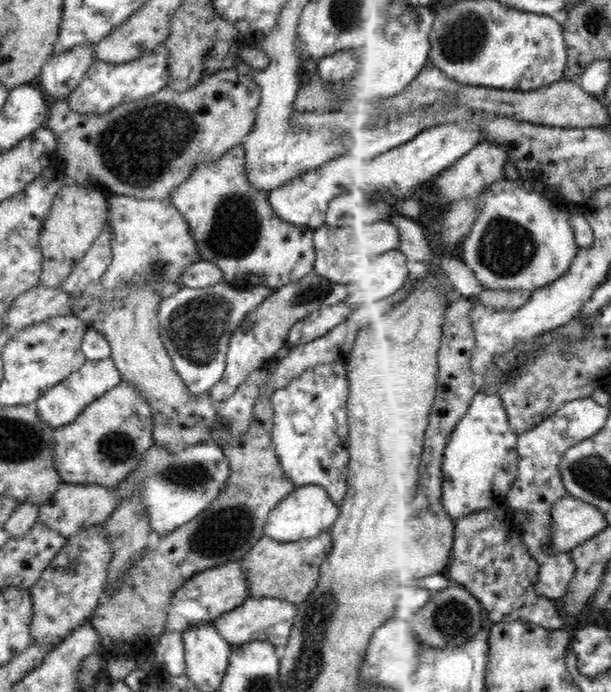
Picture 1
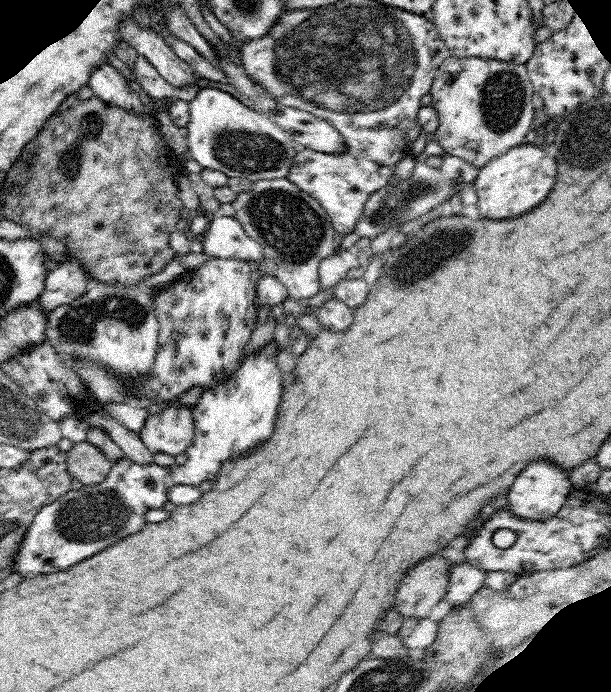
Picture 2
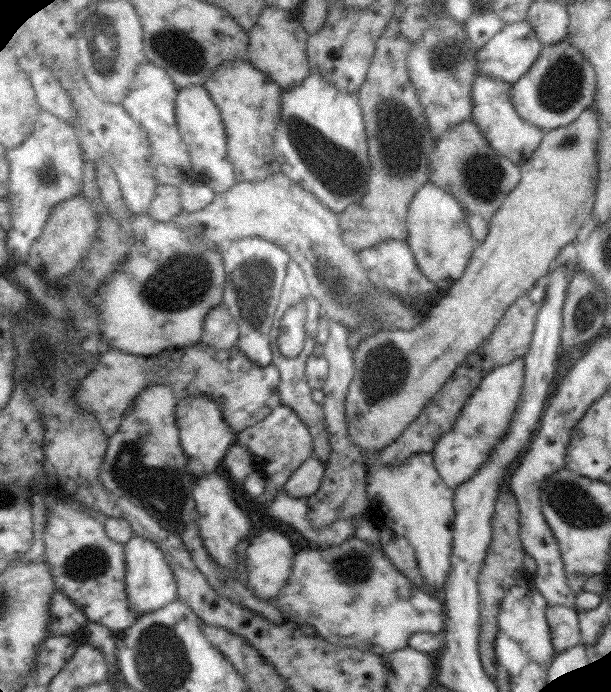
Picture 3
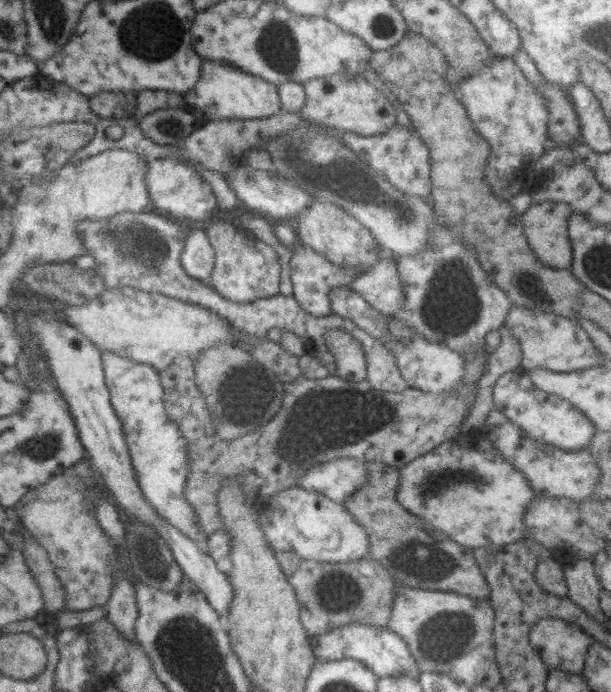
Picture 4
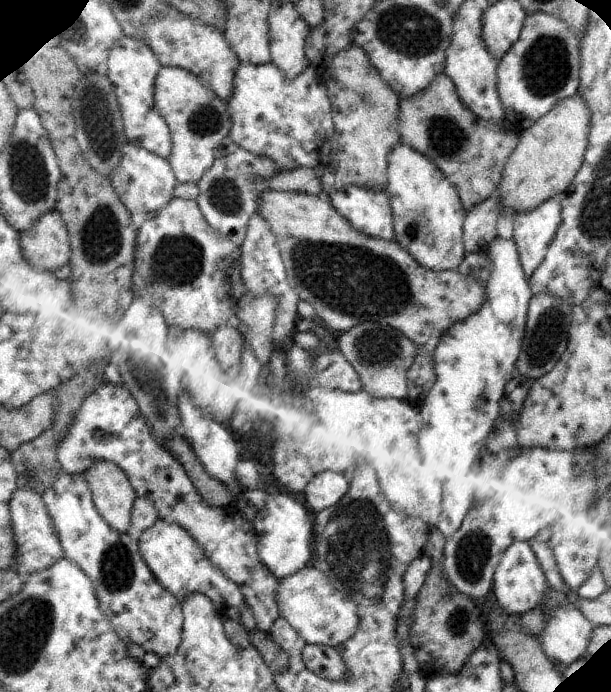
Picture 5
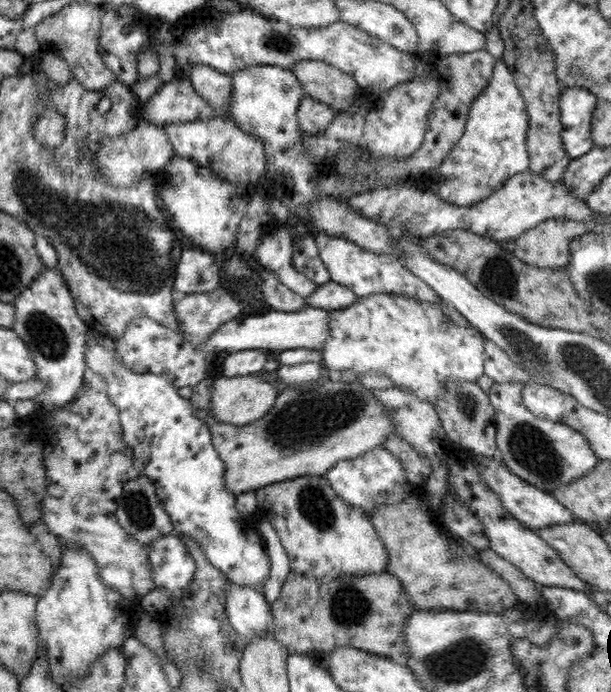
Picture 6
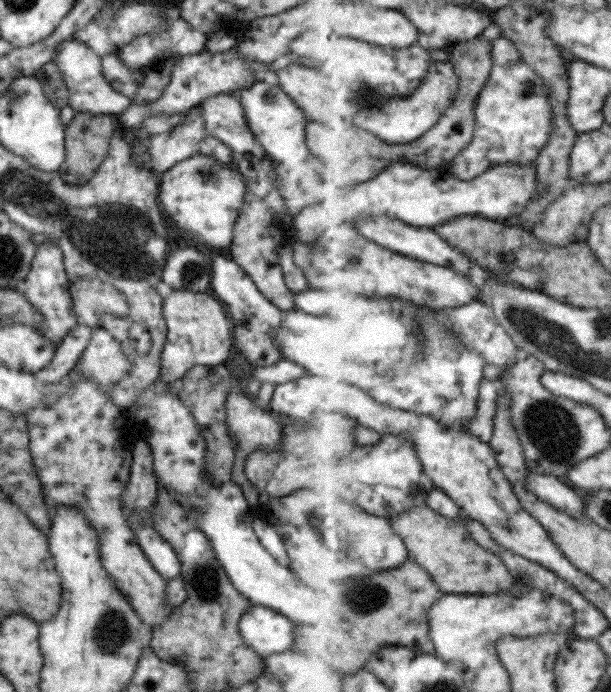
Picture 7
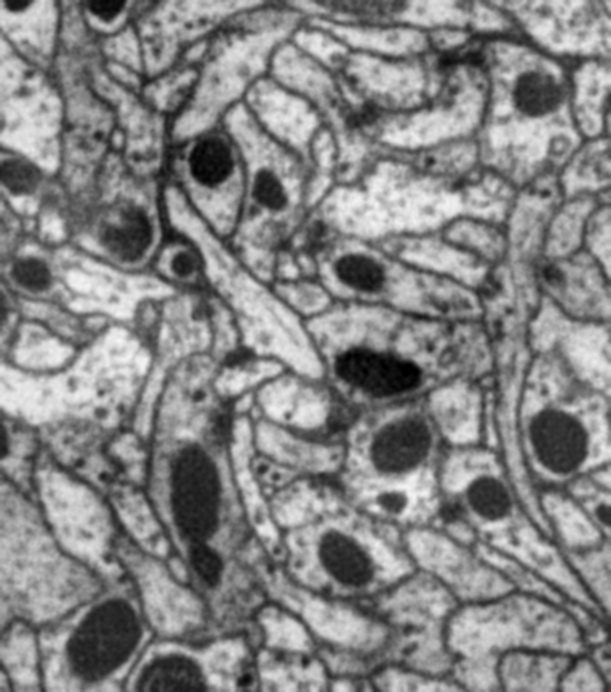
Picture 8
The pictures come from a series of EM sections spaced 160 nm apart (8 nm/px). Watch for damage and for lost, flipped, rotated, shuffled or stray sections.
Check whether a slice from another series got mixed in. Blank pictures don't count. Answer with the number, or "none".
2

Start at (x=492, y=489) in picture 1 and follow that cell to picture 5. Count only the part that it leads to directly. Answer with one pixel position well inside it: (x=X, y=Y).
(x=475, y=361)

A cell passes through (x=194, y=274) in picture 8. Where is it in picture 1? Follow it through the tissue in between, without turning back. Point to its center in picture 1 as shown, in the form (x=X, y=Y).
(x=389, y=273)

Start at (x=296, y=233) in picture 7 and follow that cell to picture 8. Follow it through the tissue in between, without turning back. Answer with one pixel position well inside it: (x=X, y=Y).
(x=323, y=146)

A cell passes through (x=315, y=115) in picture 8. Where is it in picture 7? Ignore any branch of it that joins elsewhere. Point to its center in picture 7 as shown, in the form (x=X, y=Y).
(x=280, y=129)

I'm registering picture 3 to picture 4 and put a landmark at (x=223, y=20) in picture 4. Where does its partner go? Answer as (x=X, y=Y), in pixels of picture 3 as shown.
(x=109, y=604)

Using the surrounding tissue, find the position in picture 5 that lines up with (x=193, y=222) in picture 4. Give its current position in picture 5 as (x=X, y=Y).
(x=300, y=516)

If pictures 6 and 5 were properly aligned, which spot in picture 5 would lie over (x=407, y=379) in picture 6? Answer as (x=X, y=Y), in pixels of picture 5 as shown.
(x=257, y=243)

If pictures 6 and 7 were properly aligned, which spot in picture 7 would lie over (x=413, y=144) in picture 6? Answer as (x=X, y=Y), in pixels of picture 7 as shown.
(x=415, y=135)

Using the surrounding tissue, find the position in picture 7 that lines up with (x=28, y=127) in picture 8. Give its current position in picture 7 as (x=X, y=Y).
(x=28, y=135)

